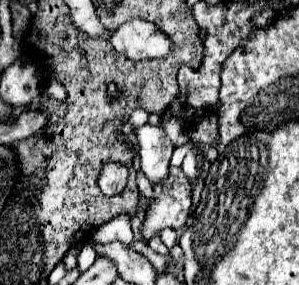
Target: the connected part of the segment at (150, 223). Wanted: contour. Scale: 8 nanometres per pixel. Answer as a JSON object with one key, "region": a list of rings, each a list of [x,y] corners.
{"region":[[[170,166],[165,183],[153,187],[153,199],[147,207],[145,221],[141,225],[141,237],[147,245],[149,239],[161,233],[165,227],[181,229],[191,209],[189,180],[181,168]]]}

